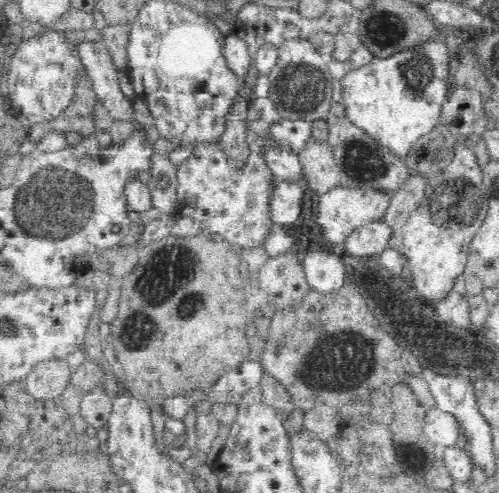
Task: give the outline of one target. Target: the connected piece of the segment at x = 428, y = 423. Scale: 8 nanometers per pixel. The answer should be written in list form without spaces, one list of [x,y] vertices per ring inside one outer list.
[[[439,407],[428,410],[424,418],[423,430],[426,434],[426,440],[435,442],[435,458],[442,459],[442,450],[446,446],[454,446],[456,444],[459,424],[456,416],[440,410]]]

